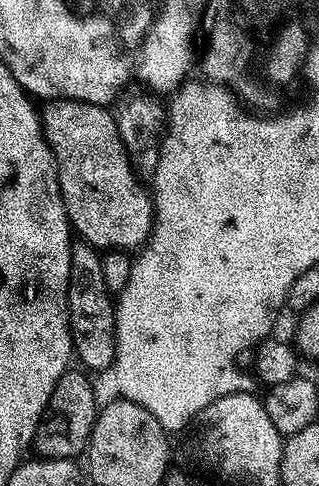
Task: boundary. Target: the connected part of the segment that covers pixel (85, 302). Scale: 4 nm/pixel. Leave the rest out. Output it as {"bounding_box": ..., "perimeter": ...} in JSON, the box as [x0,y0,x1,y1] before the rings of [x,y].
{"bounding_box":[68,238,116,373],"perimeter":[[[78,238],[70,246],[70,281],[68,282],[68,314],[70,337],[74,343],[74,356],[83,369],[91,373],[111,367],[116,354],[116,307],[112,289],[104,280],[101,266],[103,253],[87,240]]]}

